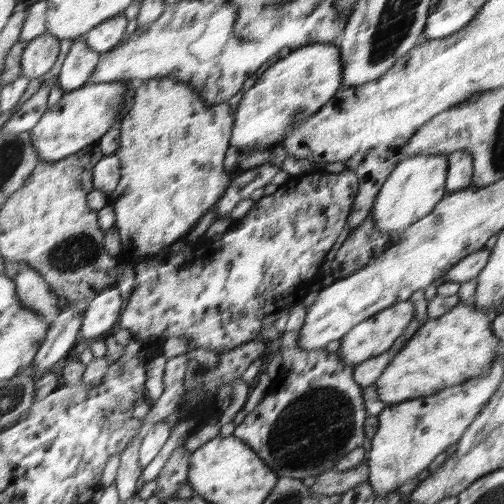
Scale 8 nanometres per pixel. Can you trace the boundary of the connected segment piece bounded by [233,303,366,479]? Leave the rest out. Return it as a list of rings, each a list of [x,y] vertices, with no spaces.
[[[298,303],[289,309],[289,318],[281,338],[282,365],[278,379],[278,391],[272,391],[246,415],[244,422],[236,426],[233,435],[248,443],[272,470],[280,477],[304,479],[309,476],[318,476],[333,468],[339,458],[346,457],[354,449],[362,447],[366,440],[364,436],[364,420],[366,411],[362,400],[362,391],[359,383],[355,381],[352,364],[341,362],[336,352],[326,349],[302,350],[297,346],[297,338],[304,324],[308,307],[305,303]]]

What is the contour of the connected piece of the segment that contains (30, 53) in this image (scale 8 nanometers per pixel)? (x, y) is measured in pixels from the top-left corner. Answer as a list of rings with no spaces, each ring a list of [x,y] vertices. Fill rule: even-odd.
[[[48,32],[29,42],[23,54],[23,75],[33,80],[48,74],[60,58],[60,40],[59,36]]]

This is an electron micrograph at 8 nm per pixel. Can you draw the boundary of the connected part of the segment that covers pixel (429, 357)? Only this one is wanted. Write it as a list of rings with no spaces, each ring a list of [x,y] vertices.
[[[460,302],[442,316],[428,319],[402,347],[402,350],[392,356],[391,363],[378,377],[376,384],[382,400],[388,405],[432,396],[448,387],[488,374],[495,362],[496,339],[498,338],[494,336],[491,324],[496,317],[496,313],[489,313],[484,309],[476,309],[473,305],[467,306]]]

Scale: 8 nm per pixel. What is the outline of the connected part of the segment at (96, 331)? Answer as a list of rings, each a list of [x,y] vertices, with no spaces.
[[[117,286],[102,291],[91,302],[82,330],[84,340],[104,338],[119,327],[124,299],[122,290]]]

